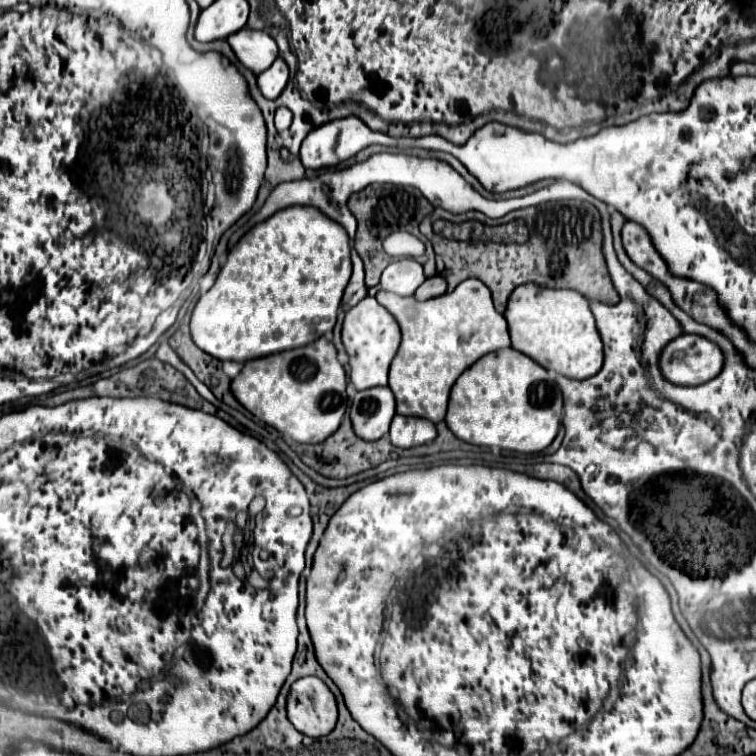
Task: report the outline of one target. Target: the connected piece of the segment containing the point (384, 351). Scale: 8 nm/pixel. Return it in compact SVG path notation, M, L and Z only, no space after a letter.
M373 296L363 298L357 306L353 306L343 320L341 340L345 346L345 352L349 356L349 378L357 390L367 390L373 386L387 386L387 372L389 364L399 348L401 332L397 320L391 316L389 310L385 310Z

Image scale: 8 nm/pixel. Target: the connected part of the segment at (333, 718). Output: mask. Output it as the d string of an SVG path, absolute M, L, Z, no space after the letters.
M317 676L299 678L287 696L287 718L305 736L325 736L337 722L335 696Z

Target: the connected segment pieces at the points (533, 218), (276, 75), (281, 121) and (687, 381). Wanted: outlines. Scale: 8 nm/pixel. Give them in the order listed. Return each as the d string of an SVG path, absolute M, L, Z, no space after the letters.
M583 200L547 202L535 208L513 212L523 218L529 228L529 240L525 244L495 244L495 242L455 242L437 236L431 230L431 222L421 224L421 234L427 236L437 254L437 274L449 282L447 292L455 290L467 278L479 278L493 294L493 304L499 314L505 312L511 290L525 282L537 282L547 288L571 288L583 294L587 300L599 300L605 304L617 304L615 292L605 260L601 254L601 218L593 204Z
M277 58L277 60L271 64L271 68L267 68L265 72L261 72L261 74L257 76L259 90L261 90L261 94L263 94L265 98L269 98L269 100L275 100L275 98L283 92L287 80L289 80L289 68L287 68L287 64L285 64L281 58Z
M279 108L279 110L275 112L275 126L277 126L277 132L285 132L285 130L289 130L291 120L293 120L291 110L289 110L289 108Z
M681 334L677 336L673 342L669 342L665 346L665 350L661 350L661 358L659 358L659 370L665 376L667 382L675 382L677 386L695 386L695 384L703 384L709 382L711 378L715 378L723 368L723 354L721 350L709 342L707 338L695 336L695 334Z

